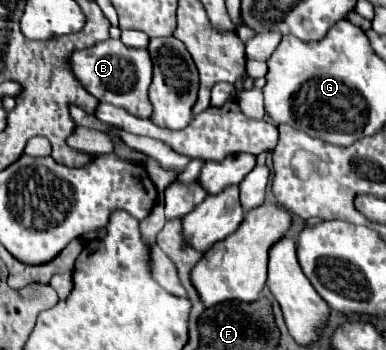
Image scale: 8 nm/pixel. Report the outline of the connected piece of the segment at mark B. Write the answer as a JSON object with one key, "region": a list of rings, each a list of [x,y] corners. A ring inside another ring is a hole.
{"region":[[[106,39],[94,47],[74,51],[70,57],[70,69],[80,85],[94,95],[100,103],[122,105],[134,117],[152,117],[152,105],[148,99],[148,87],[152,81],[152,61],[146,49],[128,49],[122,41]]]}

